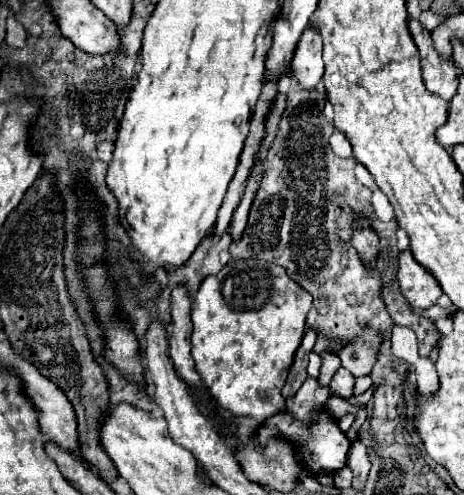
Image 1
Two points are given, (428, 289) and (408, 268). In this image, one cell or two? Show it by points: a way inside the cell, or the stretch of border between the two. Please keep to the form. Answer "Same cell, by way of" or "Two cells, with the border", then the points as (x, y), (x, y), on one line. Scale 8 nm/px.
Same cell, by way of (429, 286)

